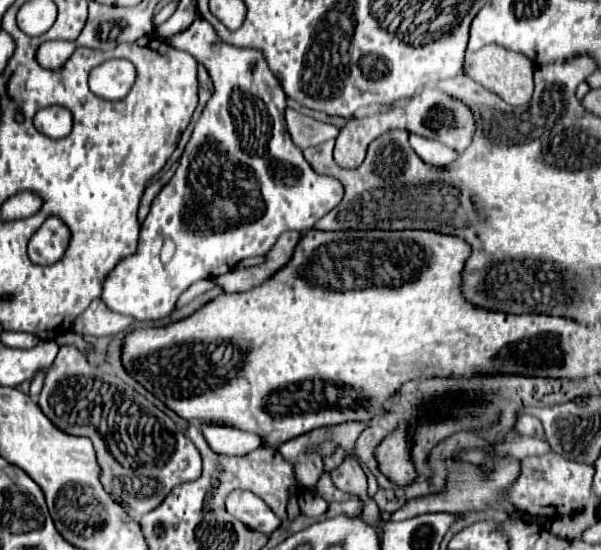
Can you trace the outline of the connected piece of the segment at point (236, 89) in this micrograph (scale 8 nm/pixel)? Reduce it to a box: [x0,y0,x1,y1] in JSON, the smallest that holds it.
[100,17,344,321]

